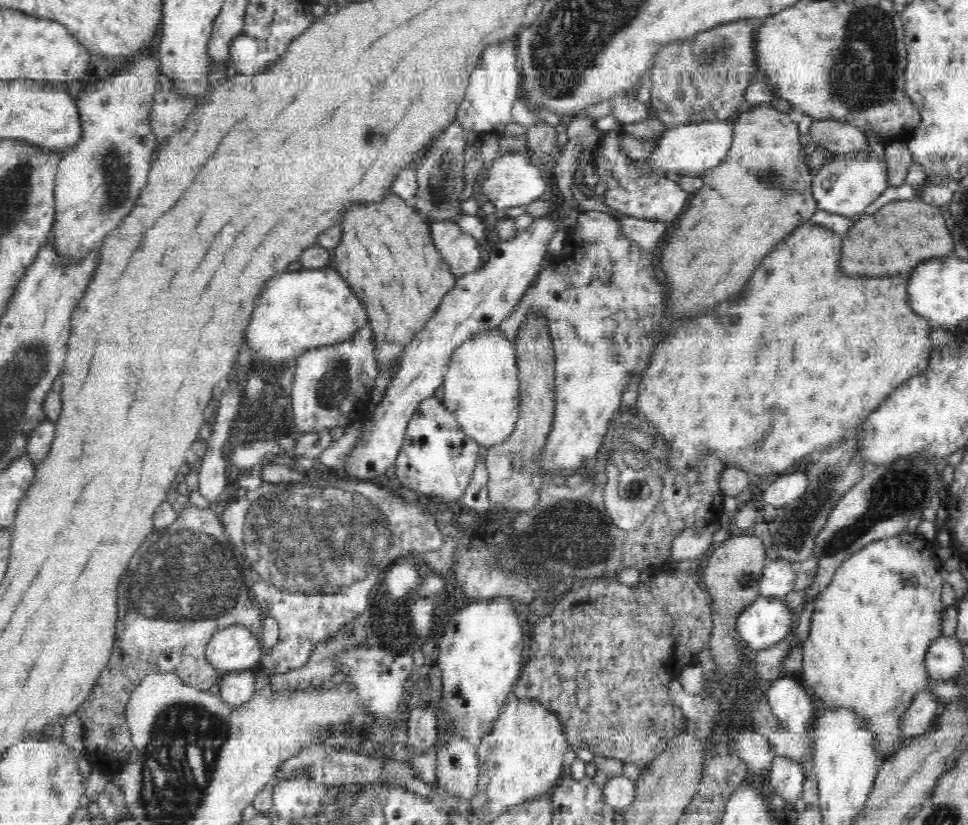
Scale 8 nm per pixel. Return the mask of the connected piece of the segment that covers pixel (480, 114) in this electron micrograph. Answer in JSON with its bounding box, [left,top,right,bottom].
[454,40,520,147]

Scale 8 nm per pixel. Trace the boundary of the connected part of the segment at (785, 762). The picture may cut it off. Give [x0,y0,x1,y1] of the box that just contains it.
[769,755,805,802]

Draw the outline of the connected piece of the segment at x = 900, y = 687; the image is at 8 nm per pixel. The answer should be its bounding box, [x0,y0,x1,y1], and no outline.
[798,531,945,756]

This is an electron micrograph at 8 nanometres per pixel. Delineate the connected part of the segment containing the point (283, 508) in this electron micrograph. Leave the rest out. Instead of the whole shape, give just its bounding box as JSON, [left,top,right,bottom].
[221,470,444,675]

